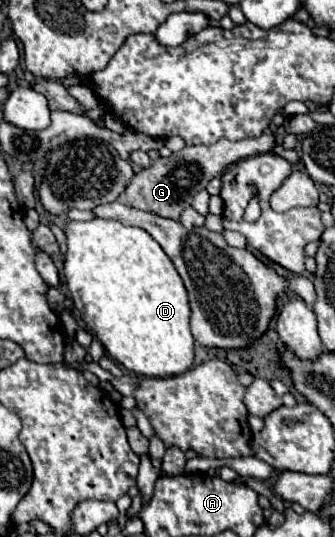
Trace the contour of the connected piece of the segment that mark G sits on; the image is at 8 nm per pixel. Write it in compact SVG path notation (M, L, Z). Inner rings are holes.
M261 135L261 137L253 137L253 139L243 139L243 141L219 139L211 145L183 147L181 151L173 153L171 157L157 159L149 169L135 173L135 177L131 179L131 183L127 185L127 189L119 197L119 201L129 207L157 213L167 219L179 219L179 213L191 205L193 195L197 191L205 189L213 177L221 175L227 169L227 165L237 163L247 157L253 157L253 155L259 155L259 153L269 153L269 151L273 151L273 147L275 147L273 135Z

